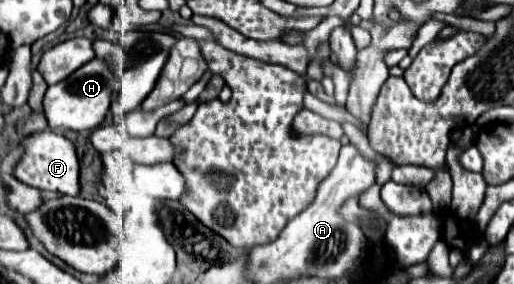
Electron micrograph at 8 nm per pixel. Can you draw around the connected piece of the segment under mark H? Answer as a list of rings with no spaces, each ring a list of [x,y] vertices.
[[[93,59],[81,69],[77,69],[69,79],[55,83],[47,89],[43,107],[45,107],[45,117],[49,123],[49,129],[73,129],[73,131],[85,131],[85,129],[95,129],[103,123],[107,111],[111,109],[113,97],[117,93],[117,79],[113,71],[101,61]]]

